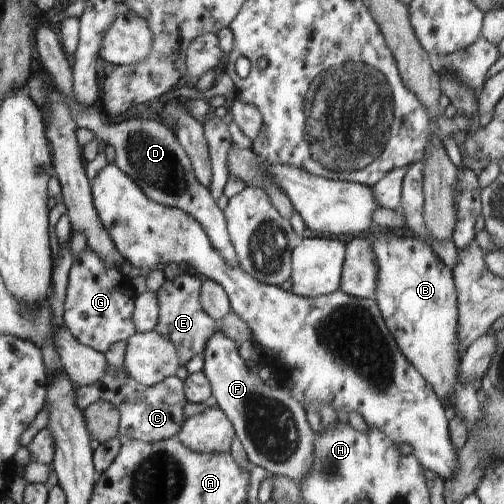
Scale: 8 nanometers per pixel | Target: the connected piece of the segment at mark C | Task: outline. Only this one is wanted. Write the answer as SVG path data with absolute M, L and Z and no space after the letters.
M108 366L108 370L99 384L85 387L75 386L75 400L82 410L97 400L113 404L121 413L119 434L127 439L145 443L171 439L182 428L183 422L186 420L186 416L182 412L187 403L183 380L171 376L155 385L146 386L130 377L123 366L120 369Z

